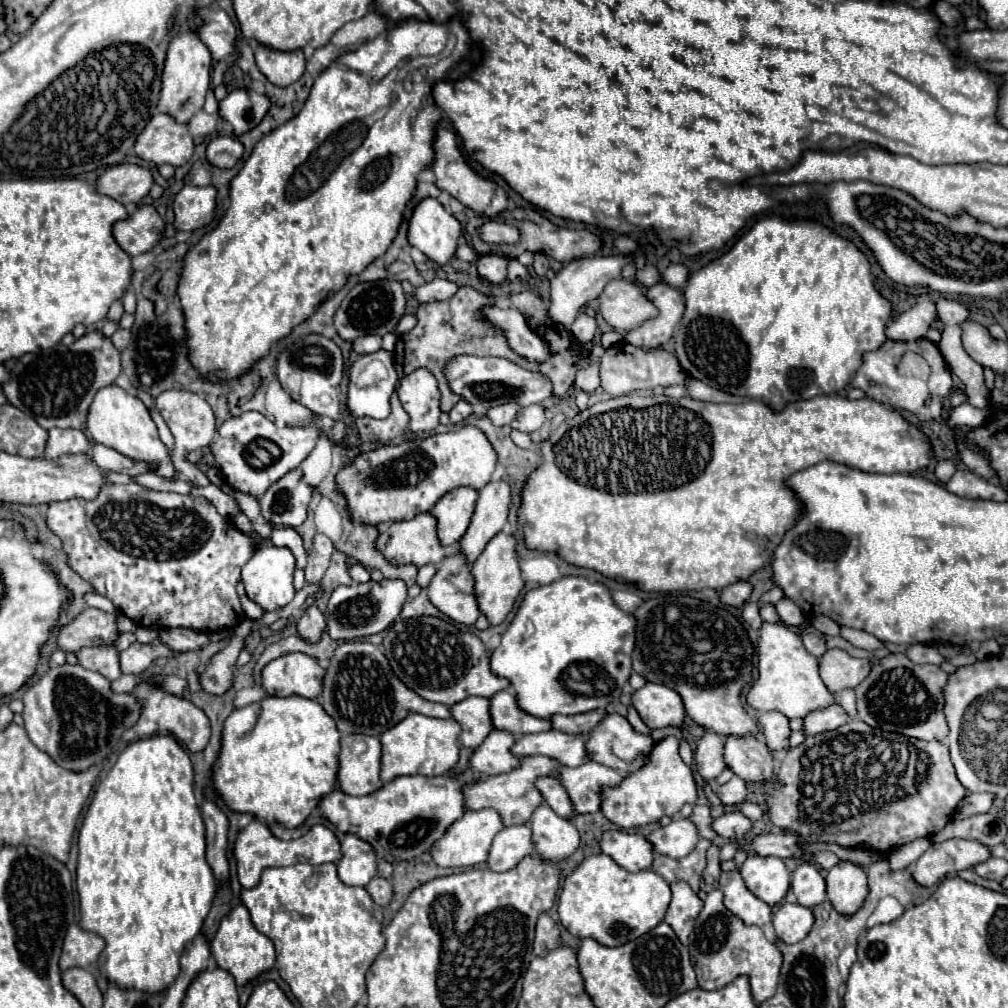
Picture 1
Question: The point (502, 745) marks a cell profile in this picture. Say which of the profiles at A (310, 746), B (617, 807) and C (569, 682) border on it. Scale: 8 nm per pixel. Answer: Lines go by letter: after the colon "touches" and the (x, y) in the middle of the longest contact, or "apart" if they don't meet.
A: apart
B: apart
C: apart

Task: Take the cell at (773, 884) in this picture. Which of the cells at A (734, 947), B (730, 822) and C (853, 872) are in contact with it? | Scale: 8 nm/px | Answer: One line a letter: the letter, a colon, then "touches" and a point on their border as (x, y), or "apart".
A: apart
B: apart
C: apart

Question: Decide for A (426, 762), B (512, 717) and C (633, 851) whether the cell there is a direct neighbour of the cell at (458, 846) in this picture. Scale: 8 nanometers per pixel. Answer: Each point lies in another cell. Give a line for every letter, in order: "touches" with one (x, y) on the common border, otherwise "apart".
A: apart
B: apart
C: apart

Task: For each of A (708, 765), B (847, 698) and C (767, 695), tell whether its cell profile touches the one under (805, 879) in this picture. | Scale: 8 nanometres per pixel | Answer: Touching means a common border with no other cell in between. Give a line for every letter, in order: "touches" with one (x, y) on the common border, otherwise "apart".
A: apart
B: apart
C: apart

